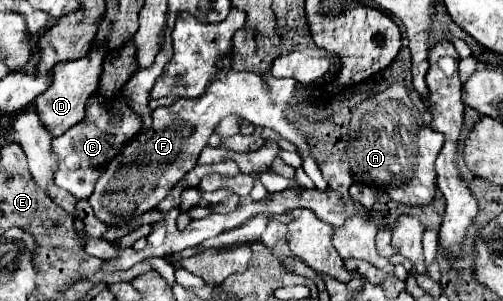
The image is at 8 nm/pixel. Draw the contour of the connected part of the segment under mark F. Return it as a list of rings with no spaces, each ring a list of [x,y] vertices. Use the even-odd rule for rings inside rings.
[[[229,71],[227,79],[213,81],[207,91],[197,99],[179,99],[169,107],[159,107],[153,111],[153,125],[143,129],[133,137],[121,153],[109,163],[103,177],[97,181],[89,203],[95,211],[95,217],[107,227],[119,227],[125,221],[133,221],[143,213],[155,209],[167,193],[177,185],[177,181],[195,167],[201,149],[207,145],[207,139],[213,135],[215,125],[227,115],[239,115],[255,127],[275,129],[281,137],[297,145],[299,155],[303,157],[302,168],[313,179],[317,189],[327,189],[327,183],[319,173],[319,168],[310,155],[310,148],[303,135],[295,131],[293,123],[287,121],[287,109],[293,97],[297,81],[295,79],[275,79],[273,75],[257,73],[237,73]]]

